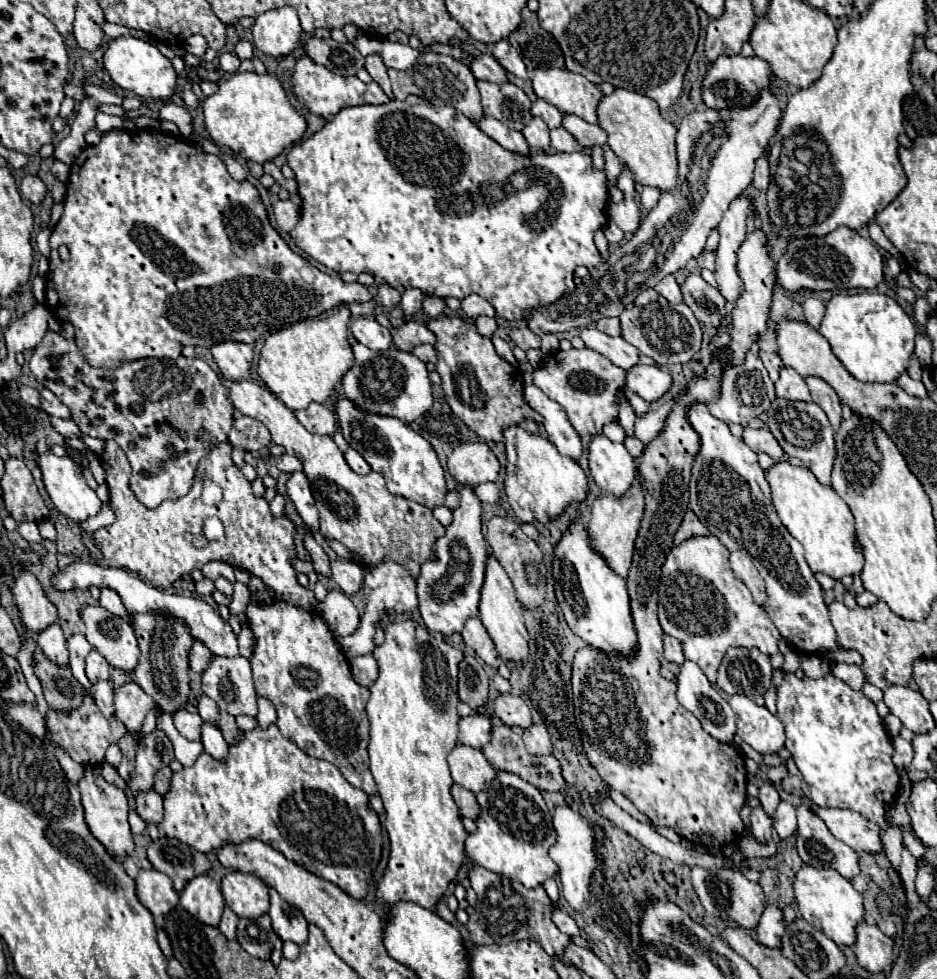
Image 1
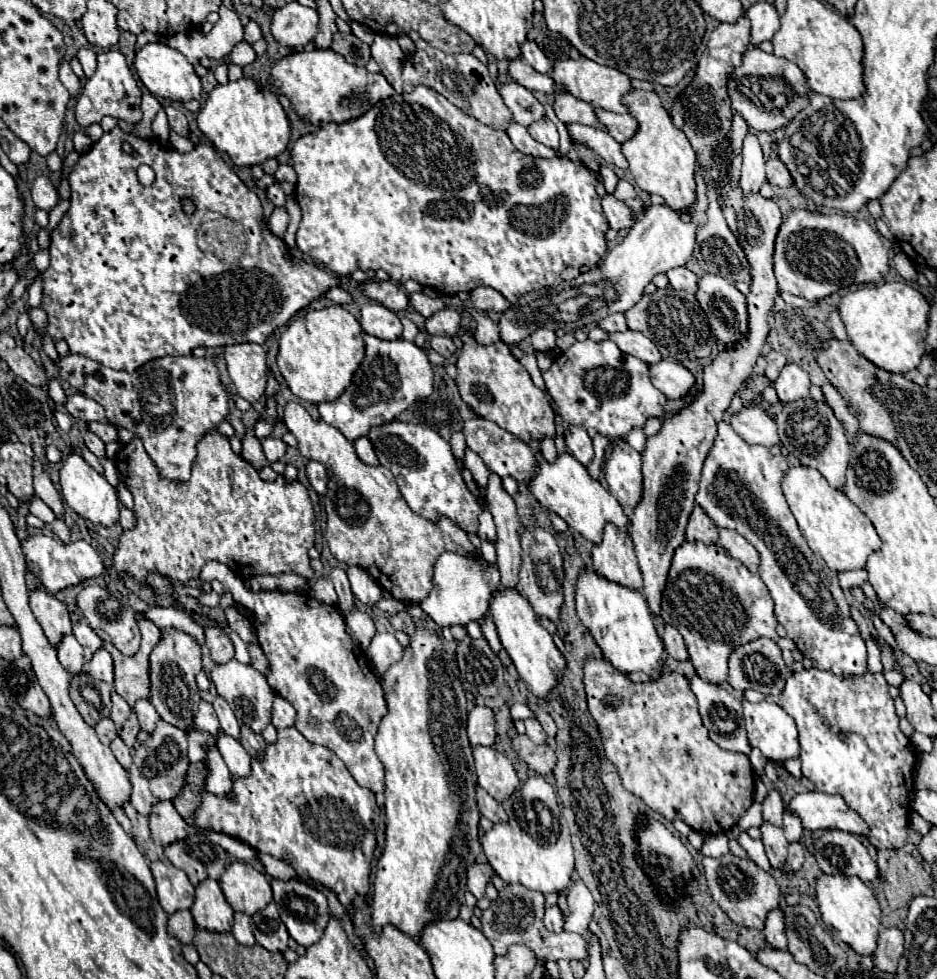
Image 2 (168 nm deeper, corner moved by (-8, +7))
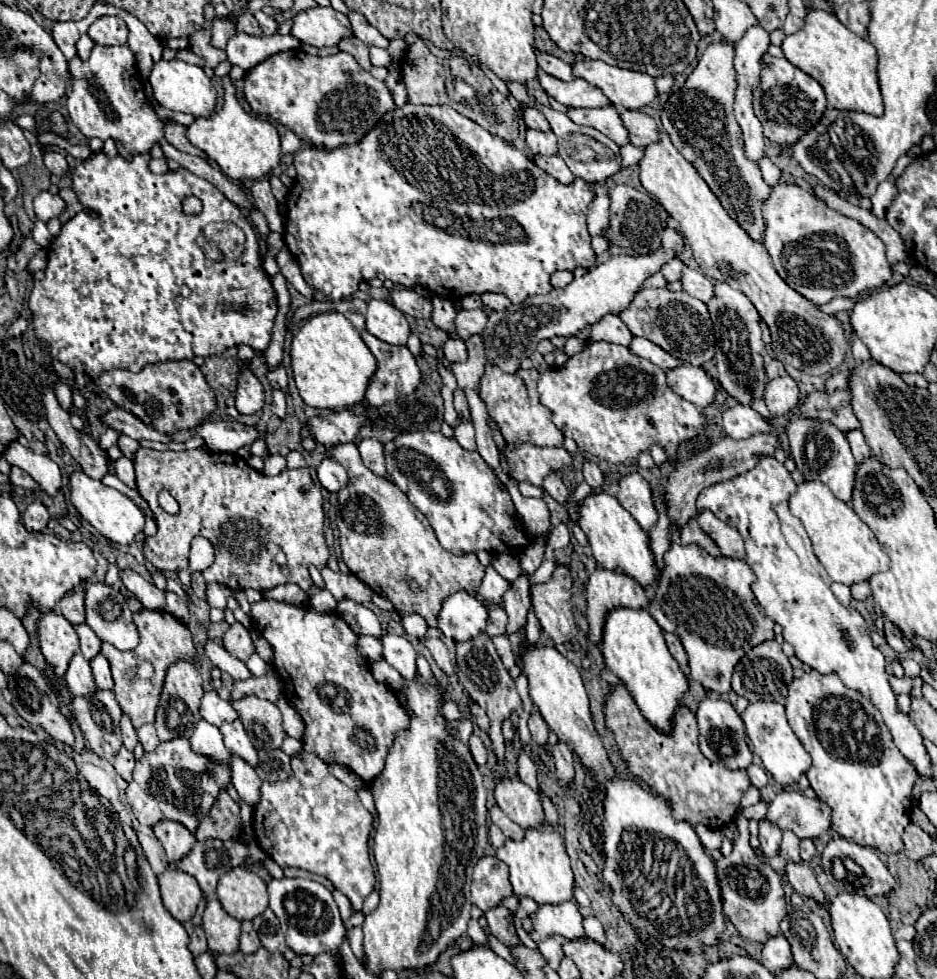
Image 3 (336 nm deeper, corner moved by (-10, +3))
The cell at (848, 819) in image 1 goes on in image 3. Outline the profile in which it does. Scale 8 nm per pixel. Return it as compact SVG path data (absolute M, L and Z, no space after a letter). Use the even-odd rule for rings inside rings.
M781 791L769 803L765 819L781 831L793 831L799 839L815 839L829 831L831 809L823 801L809 799L799 791Z

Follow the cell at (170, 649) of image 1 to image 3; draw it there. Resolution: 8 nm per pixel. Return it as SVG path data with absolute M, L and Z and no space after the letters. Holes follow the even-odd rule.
M179 661L169 667L167 677L165 677L165 687L161 693L161 701L157 707L157 717L155 717L155 729L157 729L157 735L161 741L169 741L175 737L187 737L187 739L191 737L195 725L201 719L199 705L201 705L203 693L205 693L203 679L201 679L197 665L187 663L187 661Z

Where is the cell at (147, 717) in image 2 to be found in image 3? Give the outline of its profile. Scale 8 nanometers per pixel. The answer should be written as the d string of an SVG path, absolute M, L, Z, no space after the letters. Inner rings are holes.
M143 725L137 729L137 735L139 735L139 741L143 745L143 749L149 753L149 751L155 751L157 745L159 745L159 739L157 739L157 731L153 725Z

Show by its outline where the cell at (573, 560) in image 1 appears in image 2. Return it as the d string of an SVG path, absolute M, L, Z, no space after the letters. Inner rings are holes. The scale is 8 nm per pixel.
M583 567L575 583L575 605L581 623L591 631L595 643L603 651L603 657L615 669L623 673L643 671L657 679L661 673L659 663L663 661L663 641L653 625L653 615L641 591L603 579L603 575L591 567Z

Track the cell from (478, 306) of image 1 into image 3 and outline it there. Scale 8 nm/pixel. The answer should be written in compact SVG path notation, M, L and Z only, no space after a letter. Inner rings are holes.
M483 293L481 299L483 299L485 307L489 307L493 311L505 311L505 307L511 305L511 301L505 295L499 295L499 293Z

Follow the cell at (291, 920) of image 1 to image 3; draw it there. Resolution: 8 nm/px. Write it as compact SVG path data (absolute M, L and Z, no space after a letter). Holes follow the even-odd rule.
M271 879L269 887L269 907L277 915L281 923L281 931L285 935L287 947L293 949L297 955L321 955L321 953L331 953L339 955L339 947L347 935L347 929L341 921L339 907L333 901L331 891L315 883L311 879Z

